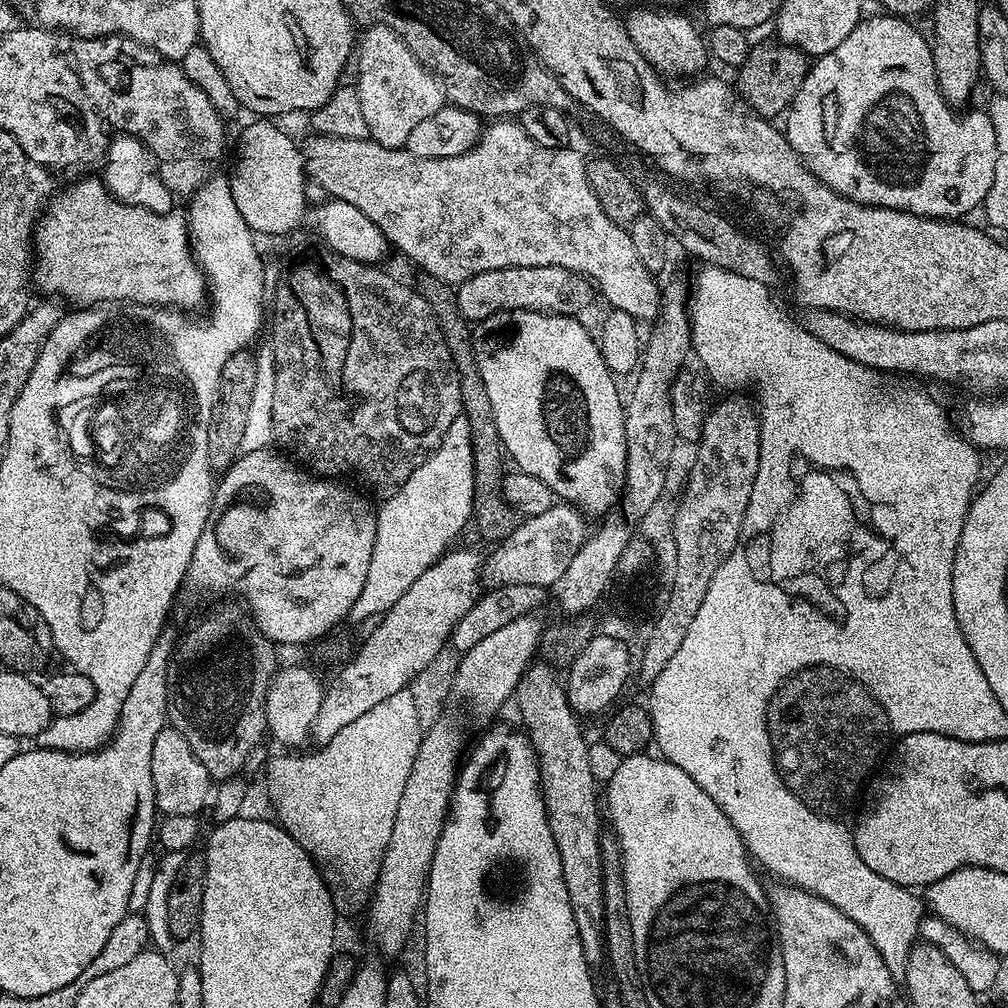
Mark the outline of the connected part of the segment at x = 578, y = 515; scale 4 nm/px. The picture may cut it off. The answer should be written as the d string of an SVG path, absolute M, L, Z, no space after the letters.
M553 503L546 514L538 514L521 519L518 530L510 534L505 540L499 541L496 548L486 556L486 576L493 581L493 585L525 584L538 586L545 590L550 586L559 585L566 568L578 553L586 537L584 530L585 517L579 508L567 503Z

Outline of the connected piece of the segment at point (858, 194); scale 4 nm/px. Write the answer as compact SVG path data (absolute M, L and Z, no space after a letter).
M879 14L861 19L859 24L846 34L846 39L839 46L834 46L825 56L819 57L809 67L806 78L798 90L798 94L792 99L787 109L788 128L786 135L790 146L798 153L804 165L815 174L822 183L830 186L840 196L847 200L853 200L859 204L873 204L879 208L897 208L903 212L912 212L915 216L931 216L933 218L964 218L967 212L972 212L983 205L986 194L994 182L994 166L996 165L996 135L992 119L987 111L968 112L965 116L955 116L940 87L936 81L936 71L932 61L932 46L927 35L924 36L915 28L911 19L894 16L891 14Z

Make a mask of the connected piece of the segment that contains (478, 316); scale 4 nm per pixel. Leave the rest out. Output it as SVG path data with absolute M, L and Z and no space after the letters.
M486 266L481 267L478 274L466 278L455 289L456 301L454 307L462 318L469 322L479 322L486 316L492 316L495 312L505 312L506 310L534 310L535 312L549 312L552 308L560 308L557 314L568 315L568 308L564 308L564 300L576 300L576 292L584 292L584 284L580 284L580 275L573 272L568 276L569 268L560 272L562 266L502 266L498 270L490 270Z

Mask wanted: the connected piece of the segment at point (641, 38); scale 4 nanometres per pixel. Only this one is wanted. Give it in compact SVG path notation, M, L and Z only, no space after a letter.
M644 8L641 12L630 13L628 17L625 15L622 23L638 54L642 54L642 58L646 58L646 62L650 62L650 66L665 77L692 78L703 73L707 69L704 67L710 63L705 37L700 37L699 30L680 12L667 12L664 8Z

